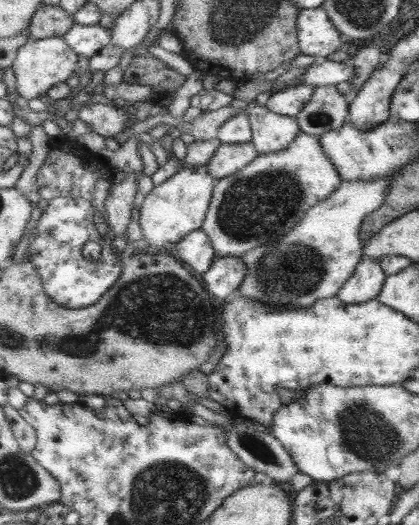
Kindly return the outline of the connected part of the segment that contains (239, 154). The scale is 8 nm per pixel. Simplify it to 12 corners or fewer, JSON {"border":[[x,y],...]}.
{"border":[[253,142],[223,143],[211,159],[217,179],[233,176],[259,158]]}

